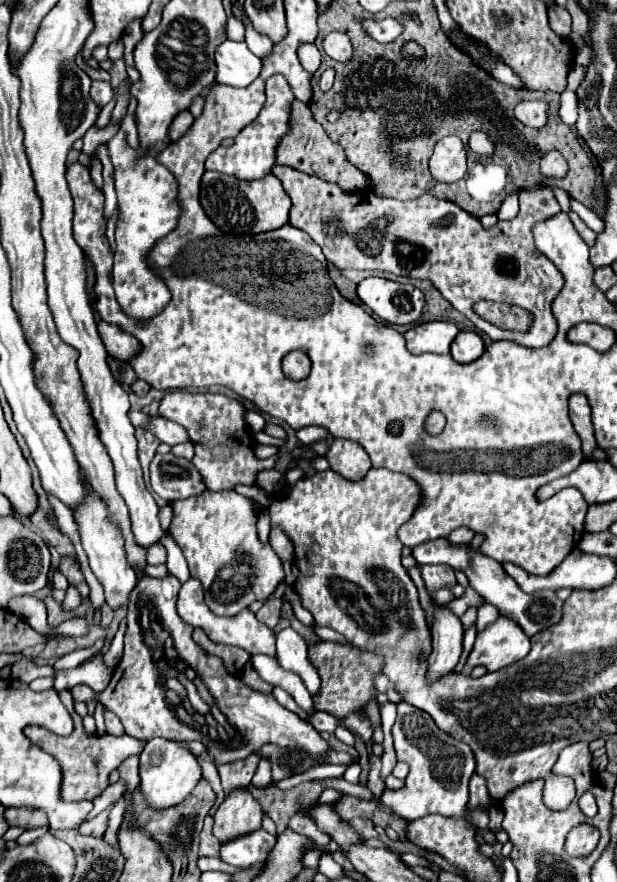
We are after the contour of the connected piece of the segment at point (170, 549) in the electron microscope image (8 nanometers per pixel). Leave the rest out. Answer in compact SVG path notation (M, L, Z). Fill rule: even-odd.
M165 533L165 537L161 539L161 543L165 545L165 549L167 549L167 553L169 553L169 557L167 557L167 569L169 569L169 573L171 573L173 577L177 577L181 583L189 581L189 579L191 579L189 567L187 567L185 559L183 559L181 549L177 547L177 543L171 539L169 533Z

